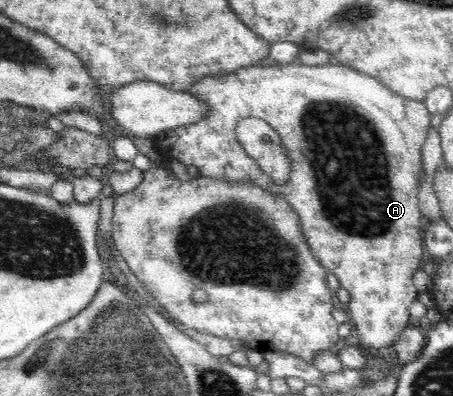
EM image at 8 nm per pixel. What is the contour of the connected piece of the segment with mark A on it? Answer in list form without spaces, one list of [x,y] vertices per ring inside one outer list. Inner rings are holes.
[[[281,63],[278,66],[259,66],[250,65],[239,68],[234,72],[225,75],[210,75],[202,77],[190,86],[189,93],[198,98],[198,101],[206,103],[210,107],[207,115],[194,124],[171,128],[168,131],[162,131],[153,137],[153,144],[156,150],[164,157],[165,160],[176,159],[184,166],[196,166],[202,176],[206,178],[219,178],[228,182],[240,182],[240,180],[251,180],[256,186],[271,194],[274,198],[283,198],[296,211],[298,215],[303,237],[308,243],[310,250],[316,257],[316,260],[325,266],[330,273],[334,273],[339,283],[349,292],[349,303],[346,312],[349,320],[355,327],[358,339],[360,339],[360,348],[365,347],[374,350],[383,348],[392,348],[394,342],[398,340],[398,334],[402,334],[408,322],[410,322],[410,304],[417,299],[417,290],[414,286],[412,276],[414,272],[421,268],[422,264],[422,213],[420,212],[420,203],[418,198],[418,180],[420,180],[420,172],[422,172],[421,148],[423,147],[428,129],[430,128],[430,113],[425,103],[420,100],[411,100],[400,96],[397,92],[384,86],[379,80],[372,76],[362,74],[359,70],[353,69],[346,65],[317,65],[310,66],[306,64],[298,65],[294,63]],[[256,117],[262,119],[270,126],[276,135],[280,135],[280,141],[287,150],[287,154],[291,158],[291,170],[289,179],[284,184],[276,184],[272,177],[267,176],[265,171],[259,170],[258,163],[248,156],[244,148],[240,147],[240,140],[236,138],[236,126],[243,118]]]

